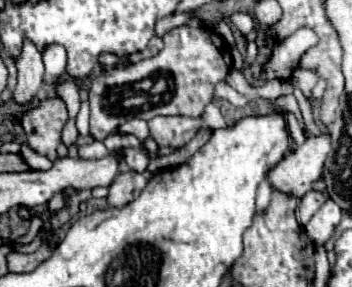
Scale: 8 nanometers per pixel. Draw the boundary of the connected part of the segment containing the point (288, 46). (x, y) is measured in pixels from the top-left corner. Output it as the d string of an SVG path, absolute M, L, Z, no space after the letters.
M300 28L298 32L294 32L290 38L276 42L276 46L272 48L272 56L268 60L268 64L262 70L262 78L272 80L288 80L292 74L292 68L296 64L296 60L314 44L318 44L318 36L314 30L310 28Z

